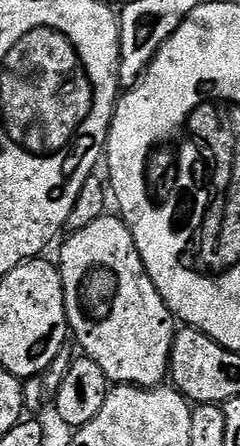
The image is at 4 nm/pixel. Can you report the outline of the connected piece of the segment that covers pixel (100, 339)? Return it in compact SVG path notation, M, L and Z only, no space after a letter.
M105 216L94 220L94 224L89 224L87 228L71 231L67 236L69 238L65 240L64 247L60 250L60 258L58 257L58 269L60 279L62 280L62 288L64 289L64 307L66 308L66 316L68 317L68 328L74 342L76 338L77 343L75 342L75 345L77 347L80 345L84 349L81 351L83 351L87 358L94 360L94 364L98 364L98 368L102 368L102 372L107 376L109 383L122 386L143 386L145 388L161 385L170 374L168 357L176 339L178 322L172 311L168 309L168 305L162 300L158 288L154 288L154 284L142 264L142 256L134 244L134 236L128 231L128 225L119 216Z

